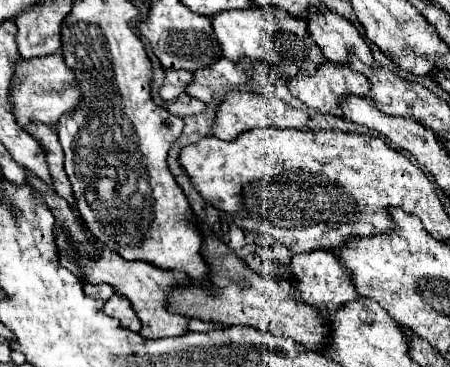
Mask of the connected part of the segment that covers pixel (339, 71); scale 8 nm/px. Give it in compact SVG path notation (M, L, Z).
M329 60L321 62L315 76L297 74L289 82L289 88L295 98L323 114L333 114L333 110L339 110L339 102L343 102L347 94L359 94L359 98L367 98L371 90L363 74Z

